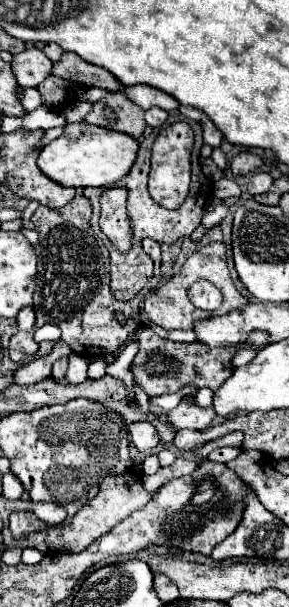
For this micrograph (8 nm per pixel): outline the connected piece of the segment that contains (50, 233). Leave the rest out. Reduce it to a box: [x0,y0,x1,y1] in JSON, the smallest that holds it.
[32,196,140,356]

